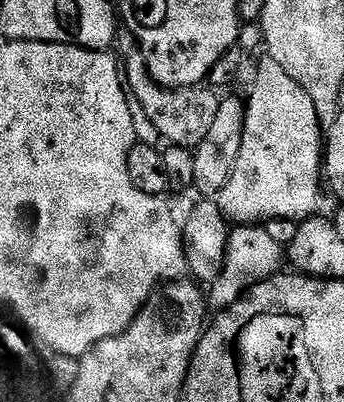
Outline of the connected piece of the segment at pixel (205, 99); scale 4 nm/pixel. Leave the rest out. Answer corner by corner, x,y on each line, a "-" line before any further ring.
120,26
115,40
115,49
119,51
121,67
124,71
123,81
130,96
143,107
149,120
157,127
162,137
170,146
195,149
207,137
212,122
218,113
220,96
210,88
167,88
161,87
150,77
146,58
134,34
126,26

